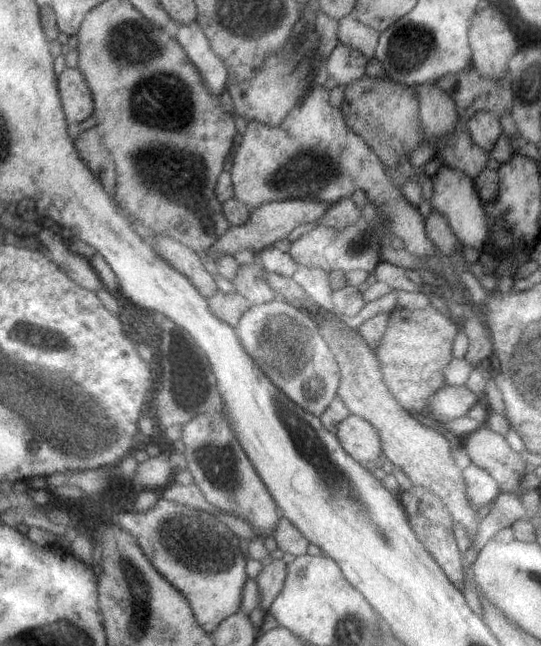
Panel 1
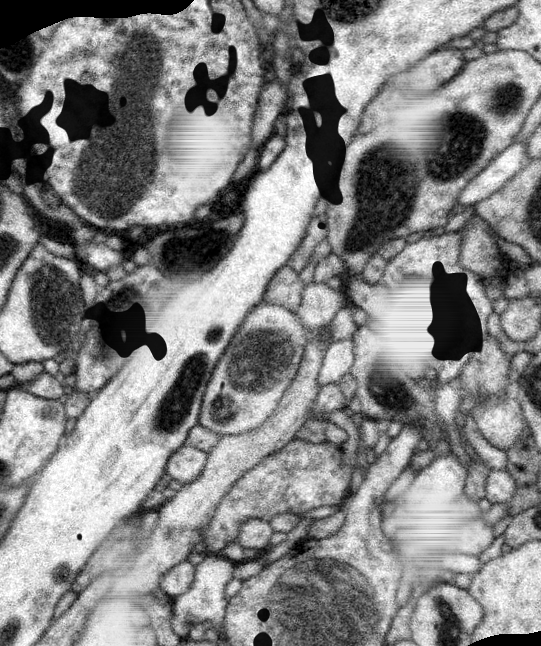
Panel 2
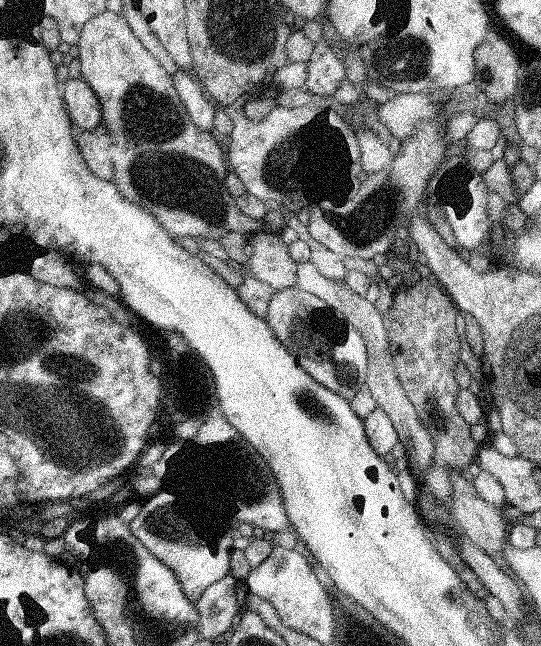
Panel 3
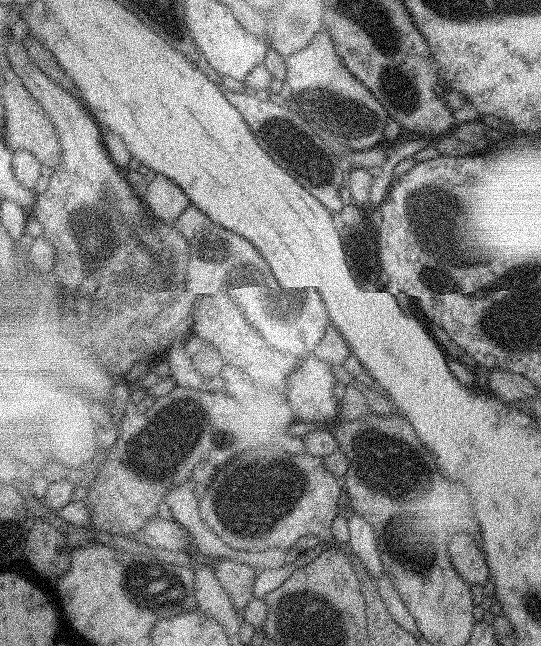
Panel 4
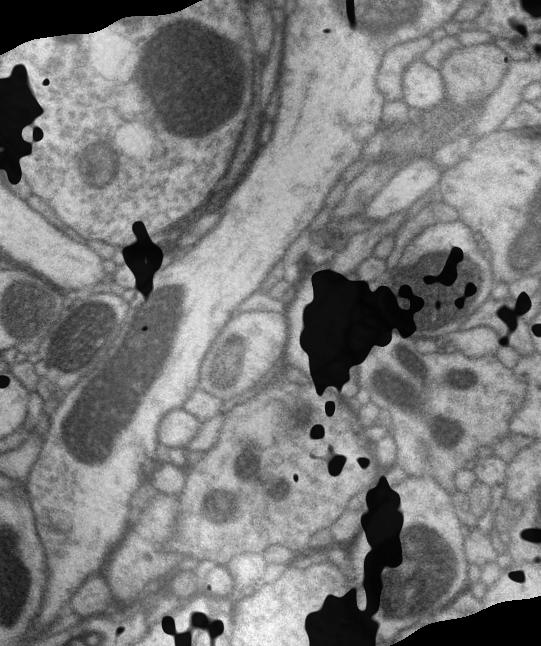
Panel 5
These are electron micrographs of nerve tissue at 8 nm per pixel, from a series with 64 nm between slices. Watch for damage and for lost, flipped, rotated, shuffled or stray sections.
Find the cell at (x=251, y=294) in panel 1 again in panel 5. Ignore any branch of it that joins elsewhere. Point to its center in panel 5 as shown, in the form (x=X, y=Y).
(x=362, y=246)

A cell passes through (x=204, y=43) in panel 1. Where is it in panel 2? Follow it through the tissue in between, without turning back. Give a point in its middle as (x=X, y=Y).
(x=502, y=168)

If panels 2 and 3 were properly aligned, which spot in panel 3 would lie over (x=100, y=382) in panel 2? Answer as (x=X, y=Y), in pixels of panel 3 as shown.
(x=278, y=499)

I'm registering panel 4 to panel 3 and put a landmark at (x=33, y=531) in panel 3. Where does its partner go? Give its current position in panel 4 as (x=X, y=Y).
(x=485, y=132)

